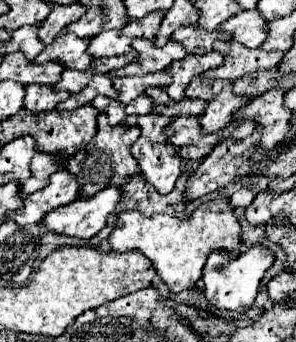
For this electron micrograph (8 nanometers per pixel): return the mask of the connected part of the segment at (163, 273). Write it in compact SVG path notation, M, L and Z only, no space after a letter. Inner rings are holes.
M226 197L202 203L188 219L174 219L168 215L144 217L142 213L120 213L116 227L108 237L108 243L110 249L116 253L136 249L146 255L152 261L158 277L168 285L172 293L180 293L196 285L196 281L202 277L206 257L212 251L226 251L230 253L230 257L238 257L242 245L240 223Z

